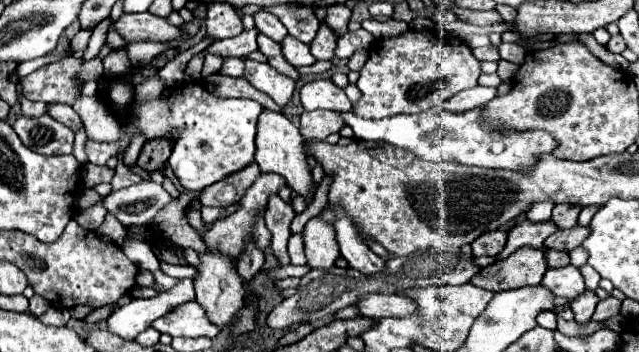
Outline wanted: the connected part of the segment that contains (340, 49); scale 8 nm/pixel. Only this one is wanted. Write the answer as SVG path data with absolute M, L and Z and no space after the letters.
M363 28L357 32L347 32L337 42L337 58L351 58L357 50L371 48L371 42L373 42L373 36Z

